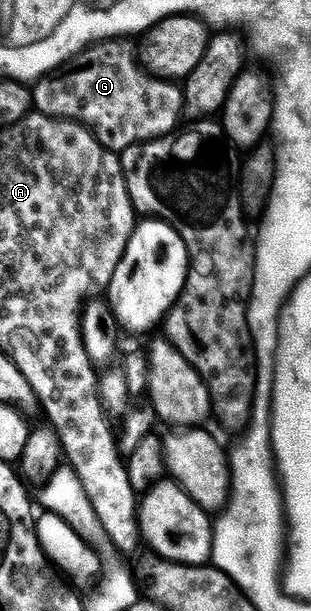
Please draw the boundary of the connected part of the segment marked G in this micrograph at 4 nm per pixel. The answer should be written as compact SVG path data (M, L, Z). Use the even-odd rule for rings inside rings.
M101 41L75 55L73 59L35 80L31 88L32 105L39 114L52 119L66 119L70 123L80 123L92 132L105 152L124 151L127 147L143 145L153 139L171 136L176 122L181 122L184 114L184 98L181 88L175 82L151 77L138 64L134 51L123 47L120 41Z

